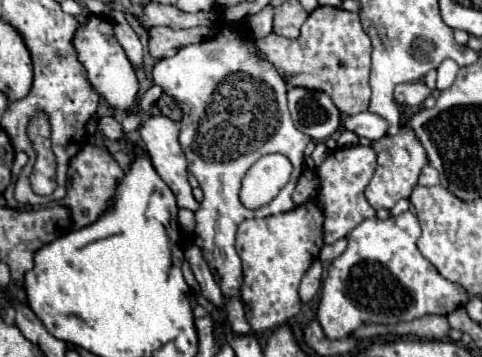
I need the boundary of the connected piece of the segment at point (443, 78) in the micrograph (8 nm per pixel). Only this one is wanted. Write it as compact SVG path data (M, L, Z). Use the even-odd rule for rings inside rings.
M451 59L443 61L437 69L437 89L443 91L443 89L451 87L455 77L457 77L457 71L459 71L459 65L455 61L451 61Z

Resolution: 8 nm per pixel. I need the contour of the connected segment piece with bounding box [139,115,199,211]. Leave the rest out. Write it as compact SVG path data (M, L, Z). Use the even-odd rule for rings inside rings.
M157 115L157 117L151 117L145 125L141 125L139 129L139 135L147 147L147 153L153 161L153 167L155 171L159 173L159 177L169 185L169 189L173 191L173 195L177 197L177 207L179 209L191 209L191 211L197 211L199 209L199 203L195 201L193 193L191 193L191 185L187 183L187 159L181 151L181 145L179 145L179 125L163 115Z

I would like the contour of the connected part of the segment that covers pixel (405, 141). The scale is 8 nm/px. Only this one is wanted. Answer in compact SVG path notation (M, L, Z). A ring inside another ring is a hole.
M409 127L399 129L399 133L393 137L385 135L377 141L371 141L371 147L377 153L377 169L371 183L365 189L365 197L373 209L391 209L399 199L409 199L413 187L417 185L417 177L423 165L427 163L427 155Z

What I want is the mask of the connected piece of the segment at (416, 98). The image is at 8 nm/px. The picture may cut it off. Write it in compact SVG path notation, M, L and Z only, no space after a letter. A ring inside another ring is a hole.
M401 83L401 85L397 85L395 87L395 91L393 91L393 97L395 97L395 101L399 103L399 105L409 105L409 107L417 107L417 105L421 105L423 103L423 99L427 97L427 95L431 95L433 91L425 85L425 83Z

